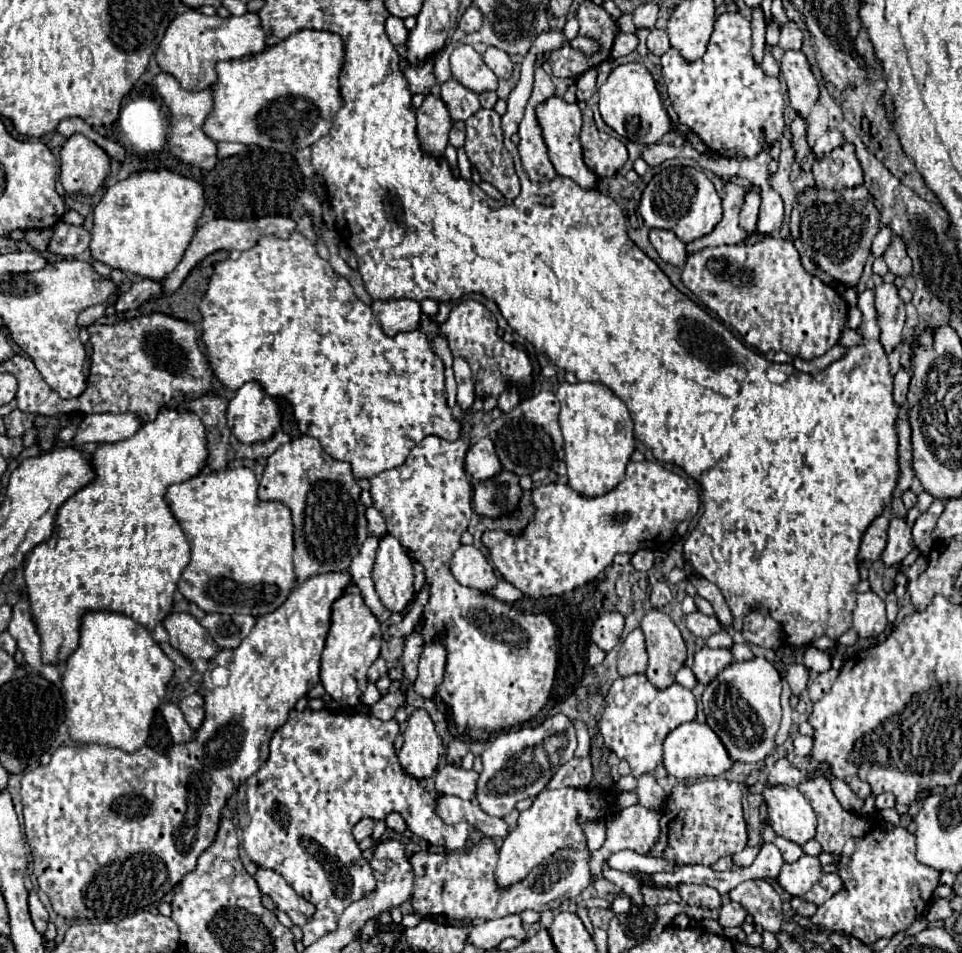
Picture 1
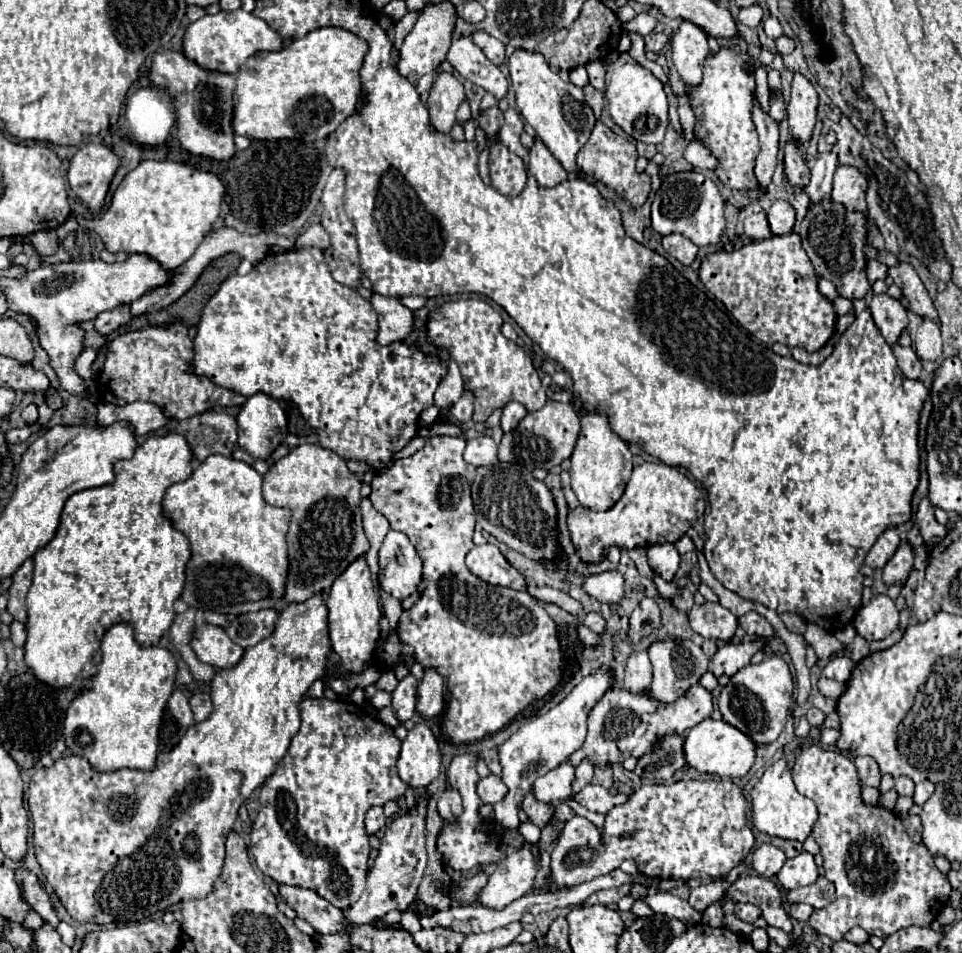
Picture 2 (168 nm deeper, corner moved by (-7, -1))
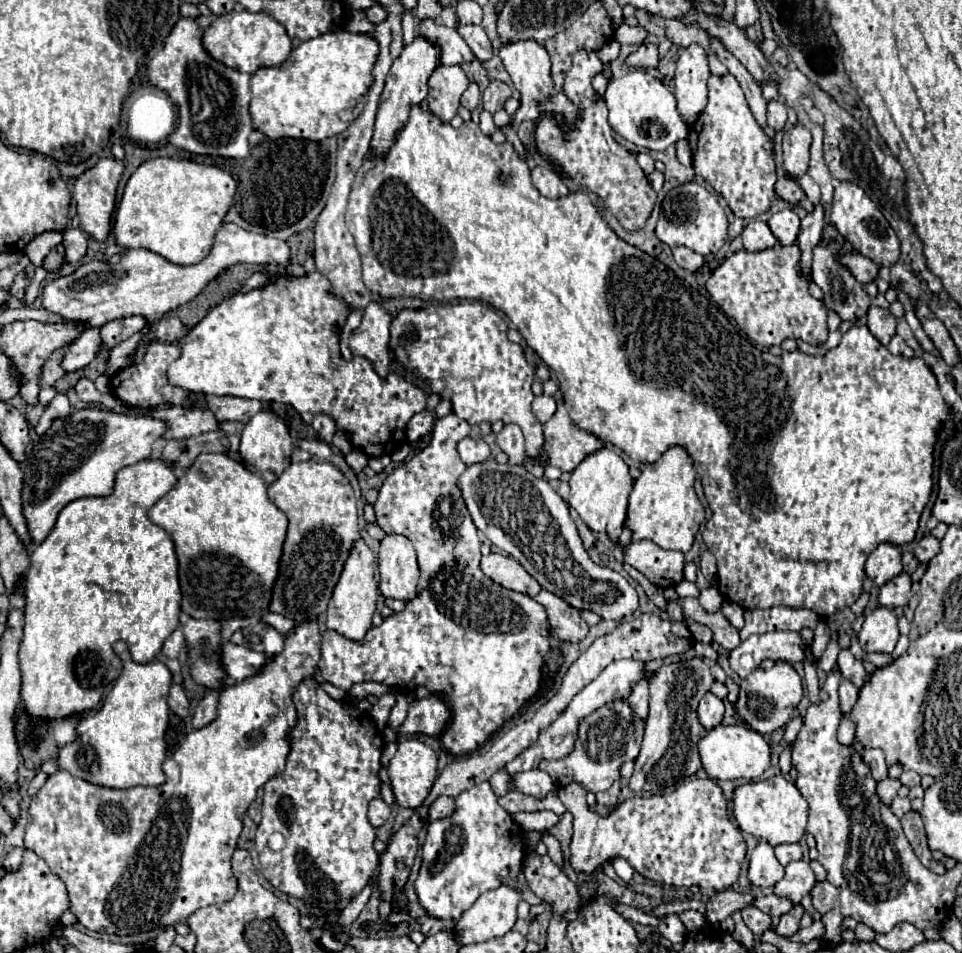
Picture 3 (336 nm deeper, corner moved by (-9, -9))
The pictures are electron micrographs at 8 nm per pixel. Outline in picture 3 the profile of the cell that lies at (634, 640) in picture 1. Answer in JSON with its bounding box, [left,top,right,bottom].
[628,678,648,720]

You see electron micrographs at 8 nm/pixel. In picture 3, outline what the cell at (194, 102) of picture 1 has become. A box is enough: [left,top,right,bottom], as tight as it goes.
[148,18,252,156]

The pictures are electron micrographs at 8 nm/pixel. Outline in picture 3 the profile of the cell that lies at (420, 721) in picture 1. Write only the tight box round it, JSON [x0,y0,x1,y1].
[388,738,438,808]

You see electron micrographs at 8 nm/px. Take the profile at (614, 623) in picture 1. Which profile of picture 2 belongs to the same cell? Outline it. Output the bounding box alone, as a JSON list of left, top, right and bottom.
[582,612,606,634]

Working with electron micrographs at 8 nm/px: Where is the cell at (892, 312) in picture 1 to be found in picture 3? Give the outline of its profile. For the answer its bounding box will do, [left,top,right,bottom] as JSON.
[868,306,898,346]

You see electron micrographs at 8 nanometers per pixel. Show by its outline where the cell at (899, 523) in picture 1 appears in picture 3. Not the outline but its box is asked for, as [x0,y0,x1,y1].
[878,572,912,608]

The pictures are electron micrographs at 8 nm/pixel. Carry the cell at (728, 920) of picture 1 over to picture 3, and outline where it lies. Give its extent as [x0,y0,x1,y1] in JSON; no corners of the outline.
[742,906,770,936]

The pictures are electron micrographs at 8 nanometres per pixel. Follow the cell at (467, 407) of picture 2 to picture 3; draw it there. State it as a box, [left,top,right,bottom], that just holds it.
[318,414,550,756]

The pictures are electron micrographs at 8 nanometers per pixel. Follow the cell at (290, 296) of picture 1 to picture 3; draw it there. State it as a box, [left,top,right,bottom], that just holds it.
[168,270,426,458]

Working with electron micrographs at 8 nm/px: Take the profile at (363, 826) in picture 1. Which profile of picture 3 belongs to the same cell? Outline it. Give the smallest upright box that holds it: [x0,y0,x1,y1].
[368,798,390,828]

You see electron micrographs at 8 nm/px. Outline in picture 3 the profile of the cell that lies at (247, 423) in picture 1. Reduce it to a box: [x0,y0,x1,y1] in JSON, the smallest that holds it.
[240,408,292,484]

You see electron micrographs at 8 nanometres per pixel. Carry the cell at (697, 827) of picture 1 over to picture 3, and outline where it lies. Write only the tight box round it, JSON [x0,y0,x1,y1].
[558,778,746,890]

